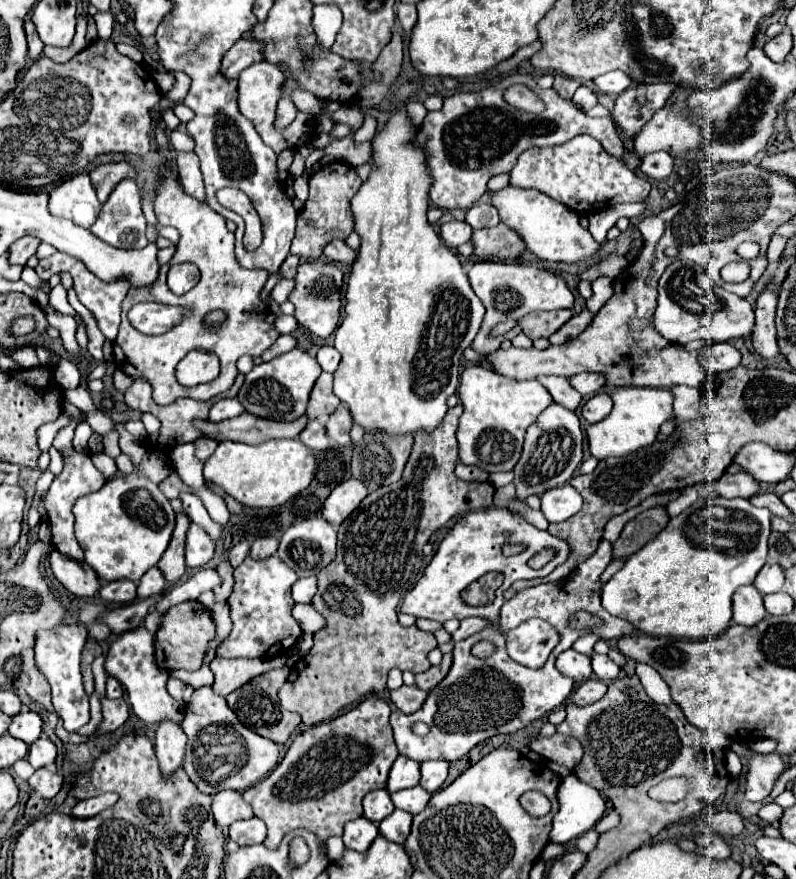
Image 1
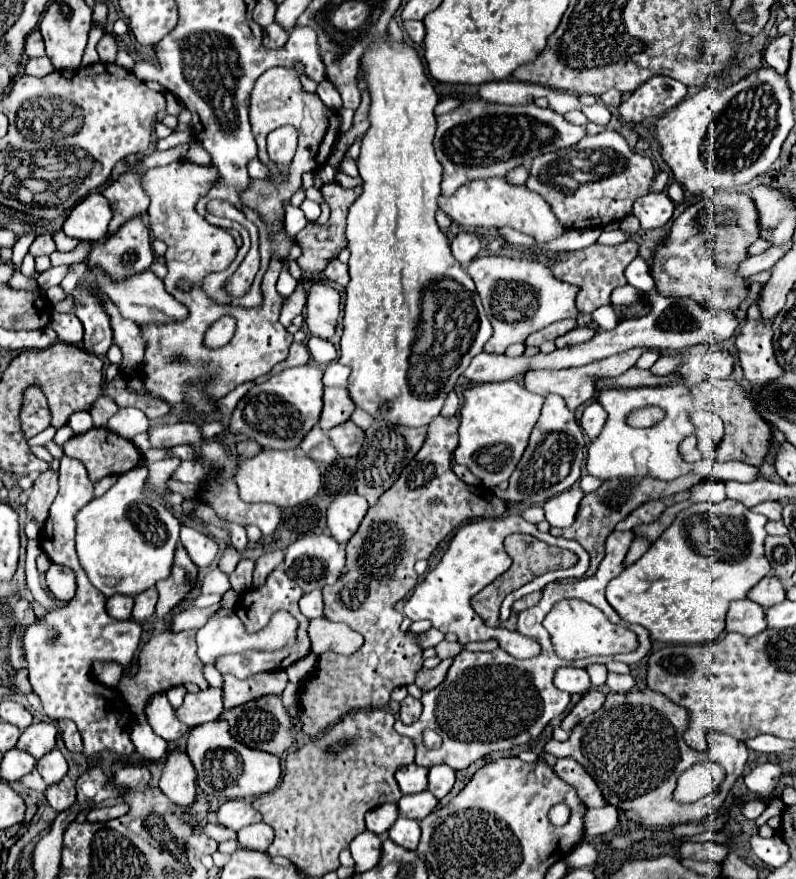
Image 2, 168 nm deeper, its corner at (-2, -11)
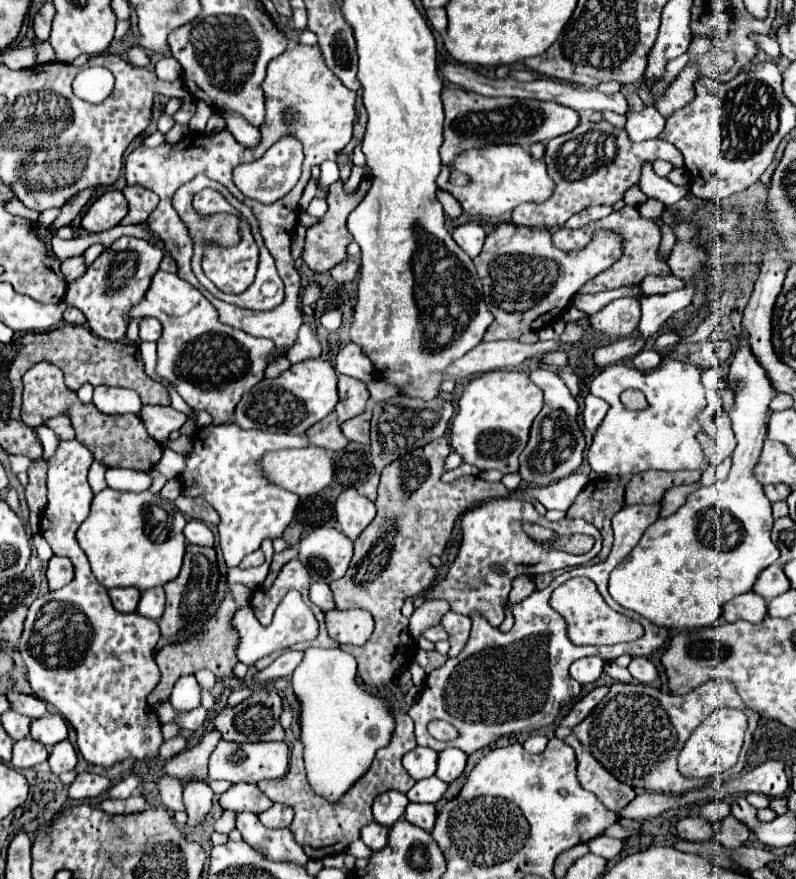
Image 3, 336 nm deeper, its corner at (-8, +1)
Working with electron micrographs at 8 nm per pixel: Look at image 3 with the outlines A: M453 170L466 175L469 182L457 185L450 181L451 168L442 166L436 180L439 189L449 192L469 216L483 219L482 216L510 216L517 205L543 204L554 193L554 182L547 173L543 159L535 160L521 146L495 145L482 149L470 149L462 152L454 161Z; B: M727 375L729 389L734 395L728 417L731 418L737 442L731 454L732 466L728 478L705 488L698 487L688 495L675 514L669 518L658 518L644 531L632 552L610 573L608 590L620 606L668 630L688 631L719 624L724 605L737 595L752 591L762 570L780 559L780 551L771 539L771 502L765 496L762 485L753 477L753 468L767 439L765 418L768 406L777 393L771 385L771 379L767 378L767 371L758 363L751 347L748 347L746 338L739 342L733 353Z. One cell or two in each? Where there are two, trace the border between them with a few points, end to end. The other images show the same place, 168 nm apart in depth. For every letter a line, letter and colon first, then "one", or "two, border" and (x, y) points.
A: one
B: one

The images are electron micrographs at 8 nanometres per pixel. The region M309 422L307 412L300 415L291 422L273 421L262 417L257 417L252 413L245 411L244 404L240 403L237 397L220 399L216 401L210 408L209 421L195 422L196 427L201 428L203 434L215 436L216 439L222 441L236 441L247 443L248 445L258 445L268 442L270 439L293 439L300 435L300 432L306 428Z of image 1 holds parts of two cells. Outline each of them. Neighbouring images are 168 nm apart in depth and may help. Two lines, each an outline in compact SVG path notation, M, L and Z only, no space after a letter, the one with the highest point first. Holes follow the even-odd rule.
M237 397L220 399L210 408L209 420L212 423L220 423L245 412L244 404Z
M245 411L241 415L232 417L220 423L209 421L195 422L203 434L215 436L222 441L236 441L248 445L258 445L270 439L293 439L300 435L309 422L307 412L291 422L273 421L257 417Z

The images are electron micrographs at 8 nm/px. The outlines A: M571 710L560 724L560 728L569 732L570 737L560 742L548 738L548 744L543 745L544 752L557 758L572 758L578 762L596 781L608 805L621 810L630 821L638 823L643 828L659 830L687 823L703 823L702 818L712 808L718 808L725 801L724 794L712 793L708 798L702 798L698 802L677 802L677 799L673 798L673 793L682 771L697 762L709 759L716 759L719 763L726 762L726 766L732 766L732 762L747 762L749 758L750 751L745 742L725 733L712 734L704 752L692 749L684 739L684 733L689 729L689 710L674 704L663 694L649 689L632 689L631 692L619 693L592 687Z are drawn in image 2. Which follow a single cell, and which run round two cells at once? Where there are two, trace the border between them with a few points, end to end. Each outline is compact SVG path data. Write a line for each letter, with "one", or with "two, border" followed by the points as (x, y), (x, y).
A: two, border (606, 691), (601, 706), (582, 719), (569, 733)

